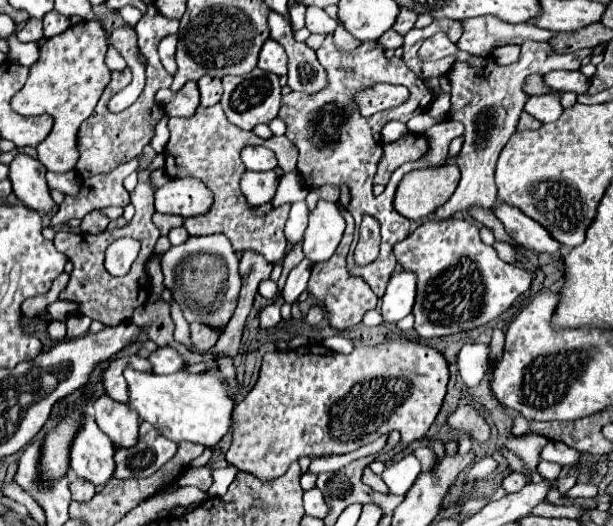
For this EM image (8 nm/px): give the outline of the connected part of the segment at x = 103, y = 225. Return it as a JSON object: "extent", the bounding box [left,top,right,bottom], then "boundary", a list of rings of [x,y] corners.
{"extent":[81,211,109,233],"boundary":[[[91,211],[91,213],[87,213],[83,219],[81,219],[81,231],[83,233],[101,233],[101,231],[105,231],[107,229],[107,225],[109,225],[109,219],[107,219],[107,215],[103,215],[101,211]]]}

